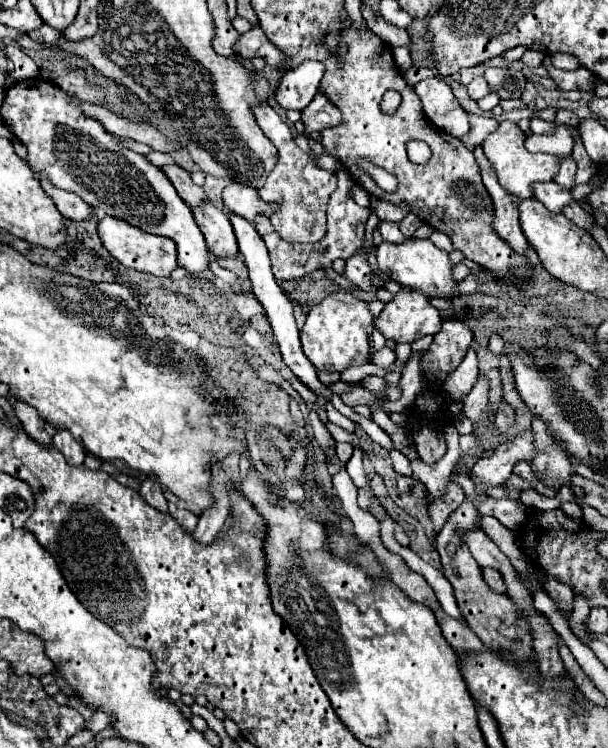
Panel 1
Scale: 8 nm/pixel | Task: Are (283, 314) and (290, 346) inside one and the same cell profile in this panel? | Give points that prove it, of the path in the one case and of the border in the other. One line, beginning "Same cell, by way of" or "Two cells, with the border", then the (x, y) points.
Same cell, by way of (284, 332)

